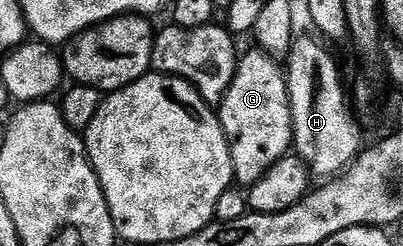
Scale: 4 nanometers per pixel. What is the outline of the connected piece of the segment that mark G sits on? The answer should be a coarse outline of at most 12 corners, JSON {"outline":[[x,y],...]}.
{"outline":[[239,55],[218,117],[232,176],[252,186],[289,157],[288,79]]}

